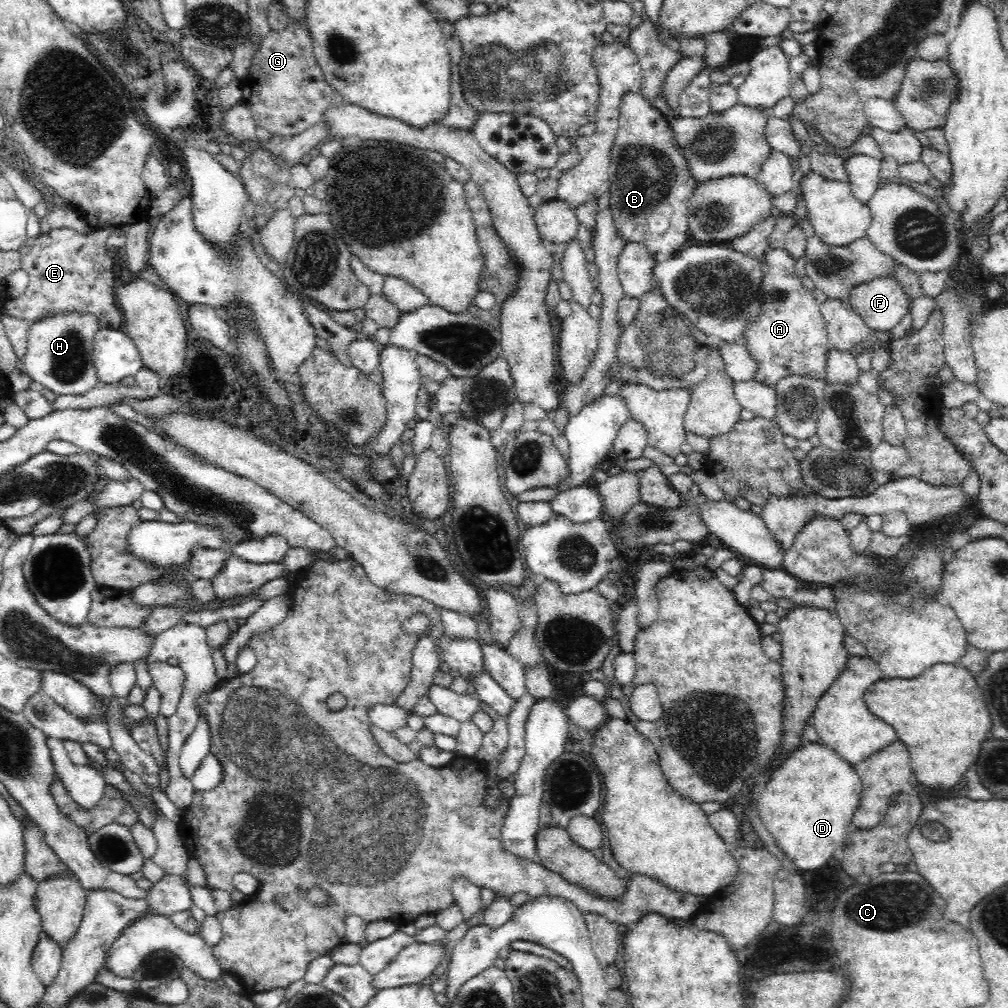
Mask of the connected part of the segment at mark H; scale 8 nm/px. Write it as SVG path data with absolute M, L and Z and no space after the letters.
M62 314L51 315L50 318L39 320L30 327L27 339L27 352L22 360L22 368L32 378L32 384L38 388L48 388L60 397L63 395L79 396L99 385L97 371L92 361L93 342L99 332L97 319L93 315Z

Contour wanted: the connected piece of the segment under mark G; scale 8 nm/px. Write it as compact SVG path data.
M289 22L284 30L278 32L270 30L268 36L264 36L261 40L252 59L252 66L242 79L240 103L249 110L256 126L265 128L271 137L292 137L304 132L307 128L320 122L320 116L322 116L324 109L328 108L332 102L334 90L325 81L314 55L312 37L303 23Z

